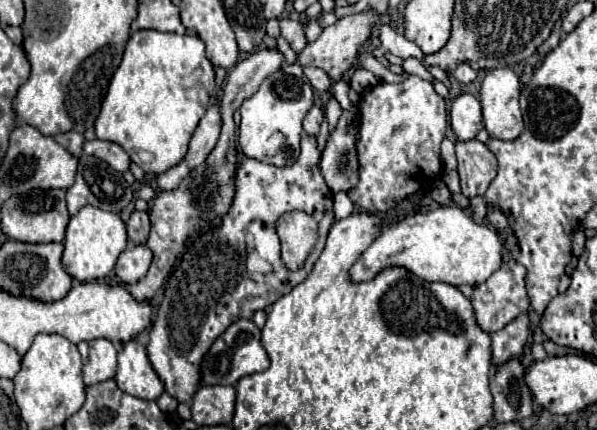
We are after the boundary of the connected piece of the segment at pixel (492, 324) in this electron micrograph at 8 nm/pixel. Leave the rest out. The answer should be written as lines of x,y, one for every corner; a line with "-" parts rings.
504,254
500,268
486,282
474,286
470,302
472,302
474,314
476,314
476,324
484,332
494,334
494,332
502,330
506,324
510,324
510,320
516,320
518,316
526,314
530,310
530,300
526,294
526,268
522,264
518,264
514,258
510,258
508,254

